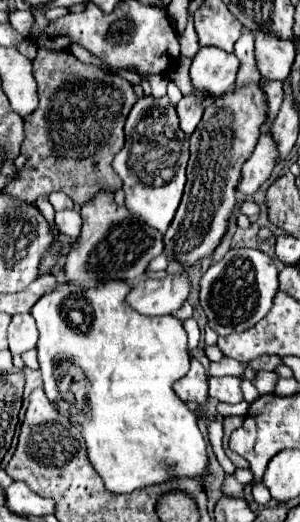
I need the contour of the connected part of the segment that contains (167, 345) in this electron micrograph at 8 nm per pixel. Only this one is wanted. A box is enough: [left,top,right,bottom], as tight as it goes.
[32,284,210,494]

